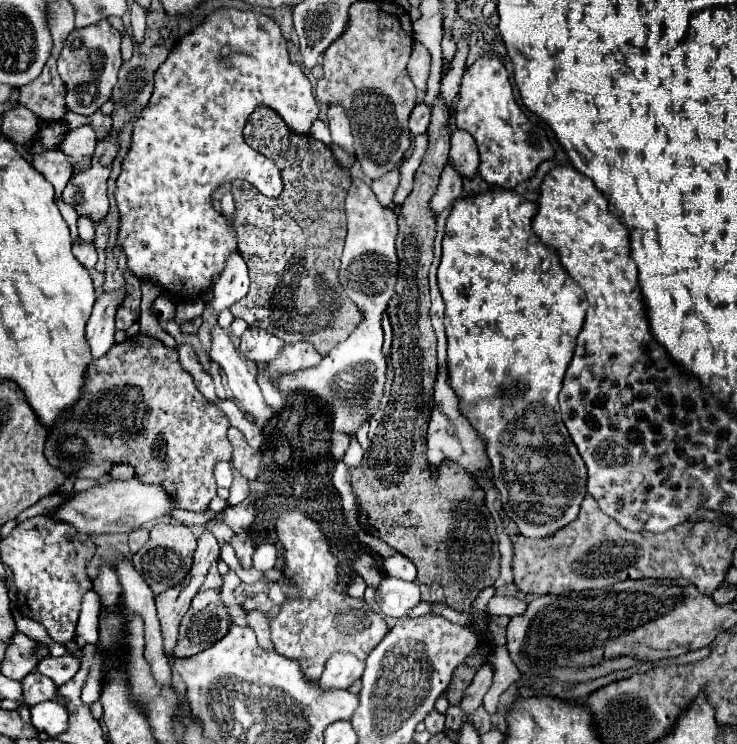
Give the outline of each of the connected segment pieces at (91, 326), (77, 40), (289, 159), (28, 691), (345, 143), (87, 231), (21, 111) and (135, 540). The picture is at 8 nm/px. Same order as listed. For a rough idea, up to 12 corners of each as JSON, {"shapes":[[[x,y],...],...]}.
{"shapes":[[[125,290],[105,292],[87,322],[87,344],[97,360],[115,342],[115,310]],[[107,20],[75,28],[57,74],[71,112],[111,96],[121,34]],[[257,106],[277,198],[233,180],[251,288],[229,310],[321,356],[359,324],[337,278],[349,168]],[[31,672],[23,678],[21,702],[35,706],[55,700],[57,686]],[[329,108],[331,144],[355,156],[353,134],[343,108]],[[79,218],[79,236],[83,242],[95,242],[95,224]],[[23,106],[1,114],[1,132],[21,146],[43,122]],[[143,528],[129,534],[131,554],[147,542],[149,532]]]}

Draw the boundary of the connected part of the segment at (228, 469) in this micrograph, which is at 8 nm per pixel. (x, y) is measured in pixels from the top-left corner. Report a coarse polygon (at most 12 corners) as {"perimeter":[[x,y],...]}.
{"perimeter":[[230,462],[215,466],[215,480],[219,488],[231,488],[233,482]]}

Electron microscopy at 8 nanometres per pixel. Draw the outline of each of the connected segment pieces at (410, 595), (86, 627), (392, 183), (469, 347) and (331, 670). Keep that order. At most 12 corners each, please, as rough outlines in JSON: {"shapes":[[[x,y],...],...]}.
{"shapes":[[[383,578],[377,602],[385,616],[409,616],[421,602],[415,582]],[[89,588],[81,602],[75,642],[97,644],[99,596]],[[403,160],[391,172],[373,180],[371,190],[379,204],[393,204],[399,168]],[[457,200],[449,384],[527,538],[577,518],[557,394],[585,292],[535,202]],[[347,654],[327,660],[321,688],[347,690],[365,664]]]}

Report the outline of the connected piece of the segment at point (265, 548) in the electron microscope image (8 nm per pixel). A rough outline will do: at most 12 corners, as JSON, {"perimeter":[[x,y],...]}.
{"perimeter":[[272,543],[255,548],[253,568],[267,572],[275,566],[277,550]]}

